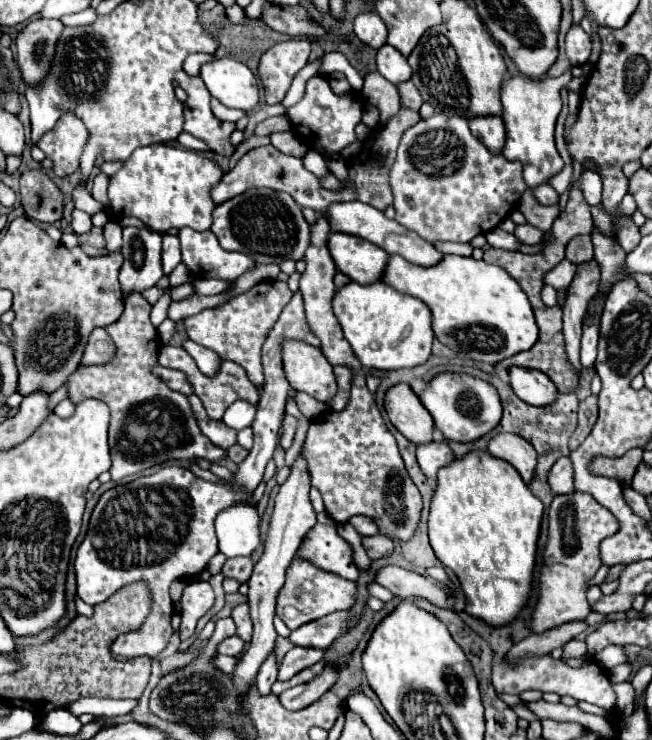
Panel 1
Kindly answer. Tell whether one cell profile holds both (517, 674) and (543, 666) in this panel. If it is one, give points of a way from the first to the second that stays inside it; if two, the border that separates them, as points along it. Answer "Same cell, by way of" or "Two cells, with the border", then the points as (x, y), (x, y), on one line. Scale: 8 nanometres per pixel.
Same cell, by way of (531, 674)

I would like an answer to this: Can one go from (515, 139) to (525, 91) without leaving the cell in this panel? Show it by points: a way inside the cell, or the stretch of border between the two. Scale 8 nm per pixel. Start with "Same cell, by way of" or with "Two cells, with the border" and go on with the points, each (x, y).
Same cell, by way of (516, 130)

